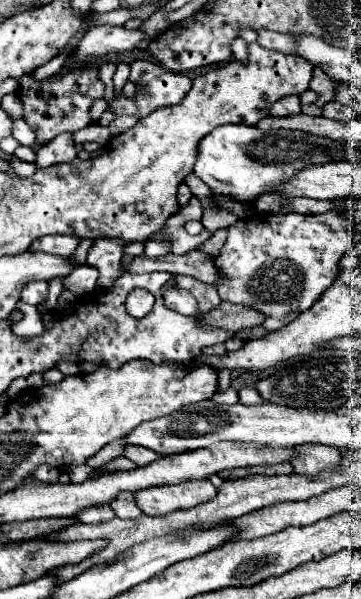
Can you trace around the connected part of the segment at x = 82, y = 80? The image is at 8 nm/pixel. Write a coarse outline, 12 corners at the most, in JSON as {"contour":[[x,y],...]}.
{"contour":[[93,63],[43,81],[25,73],[23,119],[45,145],[89,125]]}

